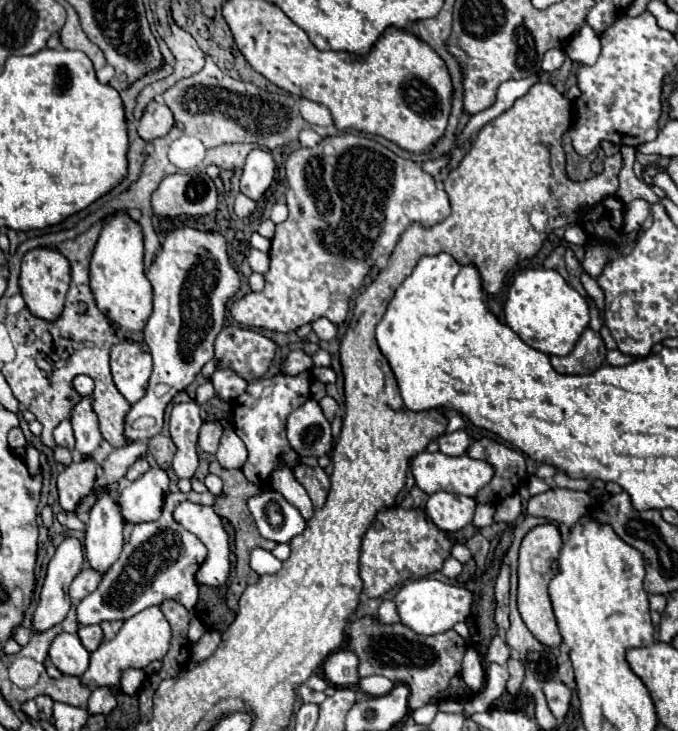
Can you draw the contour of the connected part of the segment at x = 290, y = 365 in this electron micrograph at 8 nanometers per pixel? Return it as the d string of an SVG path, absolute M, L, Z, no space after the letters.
M296 350L296 352L288 354L288 358L286 358L284 366L282 366L282 372L294 376L294 374L300 374L300 372L304 372L304 370L312 370L312 368L314 368L312 358L306 356L302 350Z

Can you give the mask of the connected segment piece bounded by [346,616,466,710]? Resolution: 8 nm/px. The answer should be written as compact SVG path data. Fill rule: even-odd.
M364 616L350 620L346 650L356 652L360 676L380 674L392 682L406 684L410 688L410 708L414 710L446 690L452 676L462 670L466 642L454 630L436 636L418 636L406 624L380 624L380 620L372 616Z

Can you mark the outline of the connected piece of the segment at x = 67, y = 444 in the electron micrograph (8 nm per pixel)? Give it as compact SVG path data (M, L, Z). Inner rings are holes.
M64 420L56 426L54 430L54 440L56 440L56 446L62 446L62 448L68 448L72 454L76 454L76 450L72 448L74 444L74 436L72 436L72 426L70 426L70 420Z

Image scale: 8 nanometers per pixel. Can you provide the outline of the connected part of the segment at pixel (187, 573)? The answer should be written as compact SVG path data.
M210 492L168 494L164 500L164 506L162 506L162 516L158 520L146 522L146 524L136 524L130 540L124 544L120 558L102 576L100 586L76 606L76 618L80 620L80 626L100 624L104 620L128 620L130 616L142 612L144 608L158 606L170 598L184 604L190 612L194 610L194 606L198 602L196 572L198 572L200 564L206 560L208 550L194 534L184 530L172 518L174 508L184 500L194 500L196 504L212 506L216 496L212 496Z

